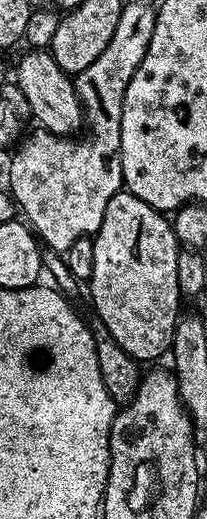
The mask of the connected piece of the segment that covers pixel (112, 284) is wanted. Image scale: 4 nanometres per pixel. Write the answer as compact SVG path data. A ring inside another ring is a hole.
M127 192L115 194L106 204L106 216L92 238L94 244L94 272L90 289L92 289L92 306L95 317L100 318L114 340L135 358L140 364L152 362L169 353L174 340L176 321L182 313L182 299L178 288L178 252L181 247L172 231L172 223L161 211L156 210L146 200Z

